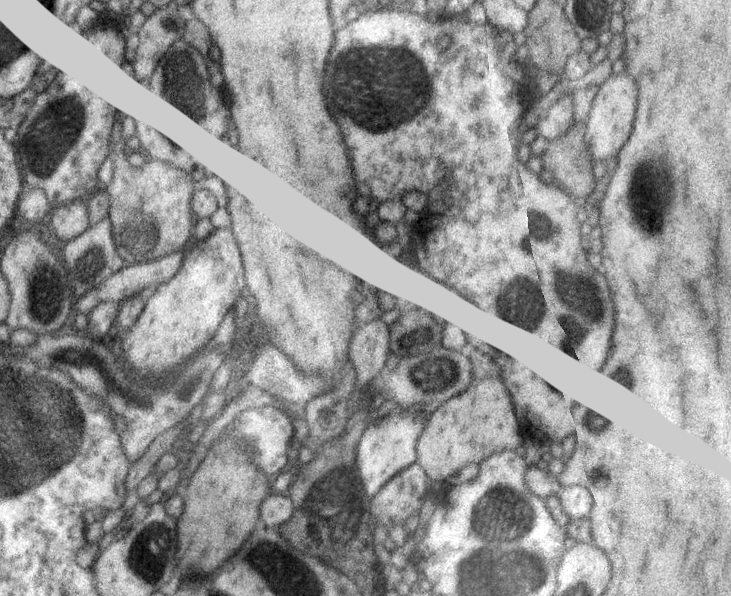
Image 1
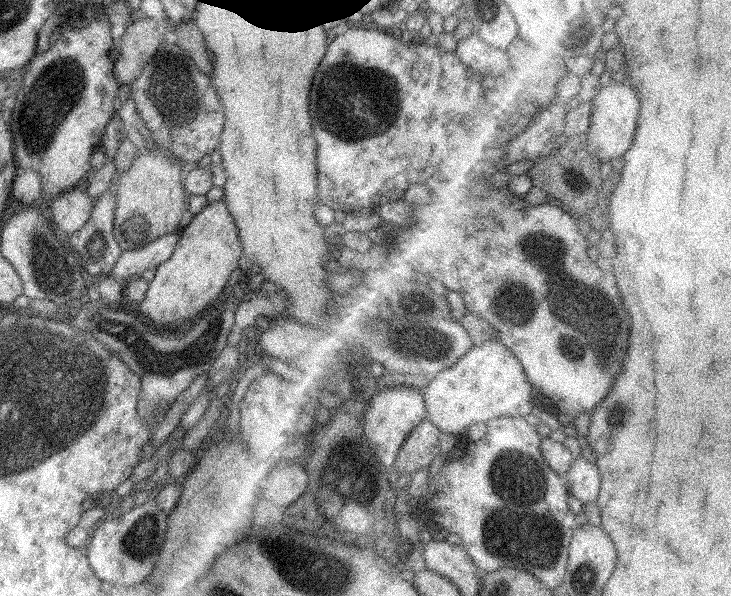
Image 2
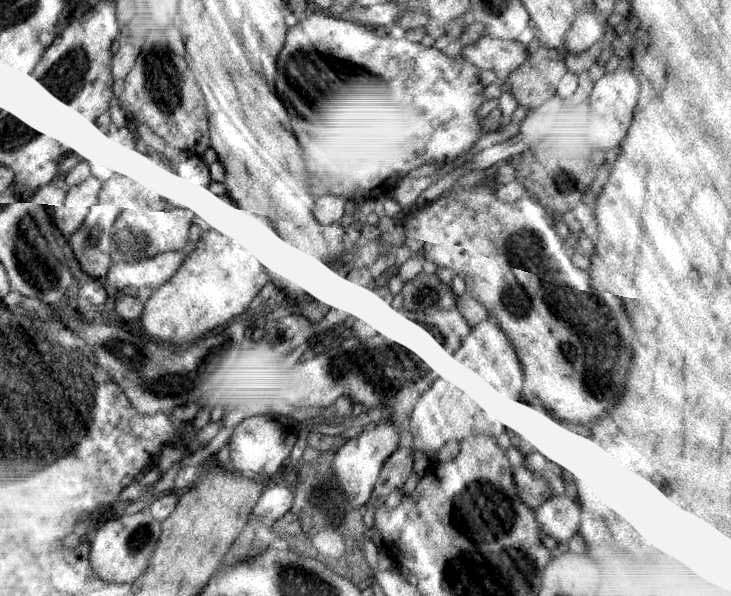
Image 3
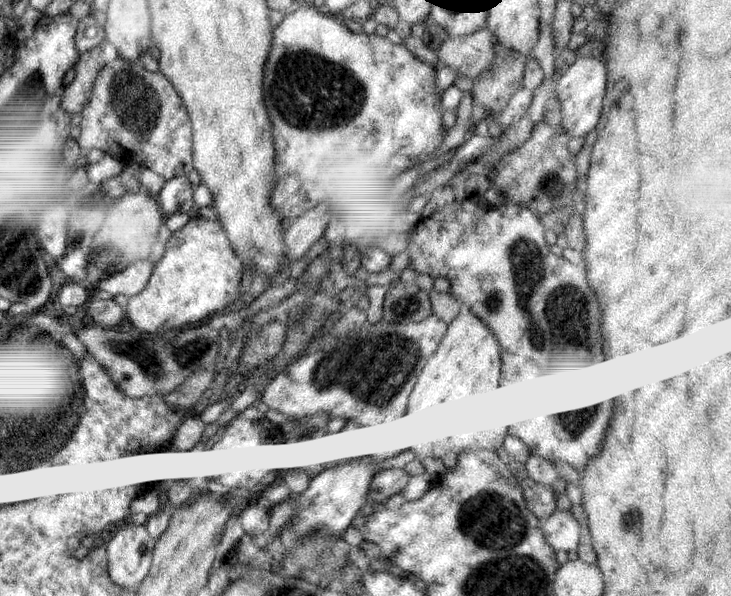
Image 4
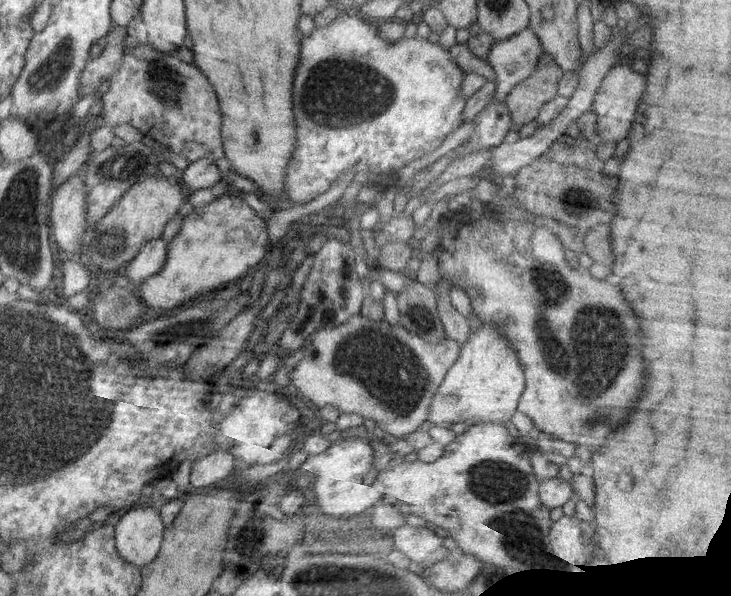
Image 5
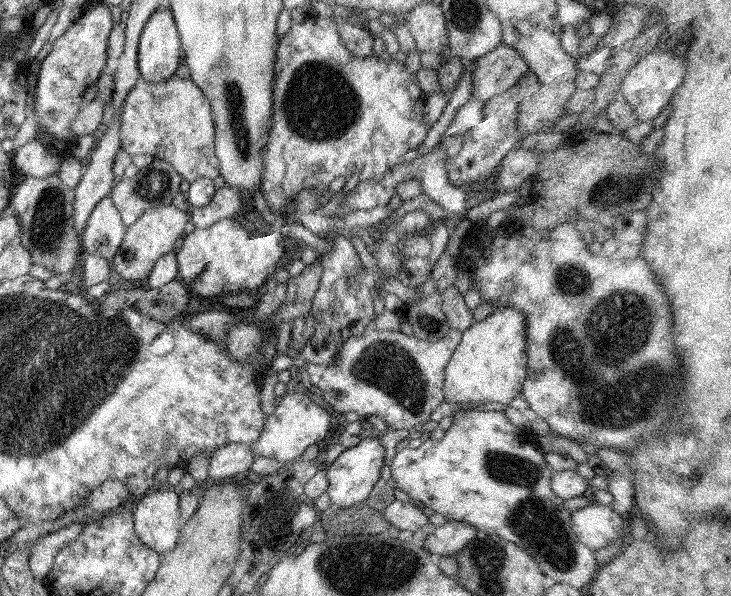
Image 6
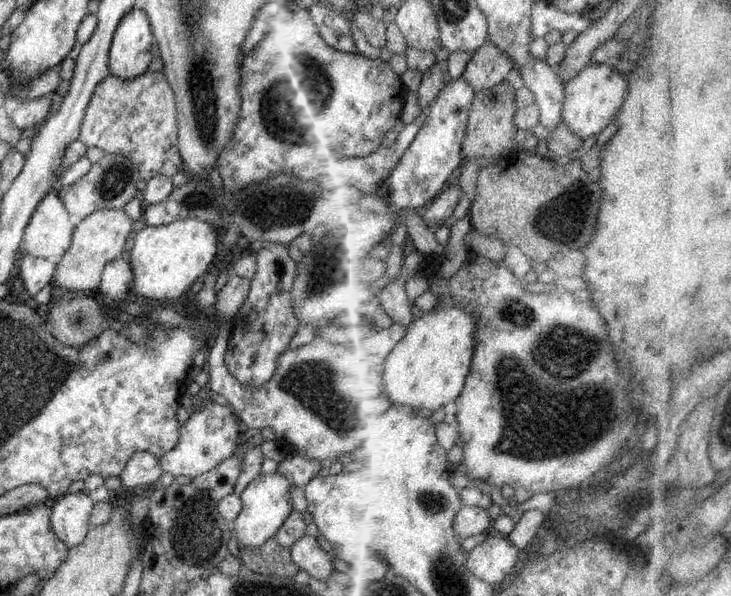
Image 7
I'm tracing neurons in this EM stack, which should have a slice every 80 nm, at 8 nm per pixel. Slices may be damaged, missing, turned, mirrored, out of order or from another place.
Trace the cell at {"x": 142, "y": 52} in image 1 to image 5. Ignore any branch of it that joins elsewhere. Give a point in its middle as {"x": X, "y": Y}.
{"x": 101, "y": 68}

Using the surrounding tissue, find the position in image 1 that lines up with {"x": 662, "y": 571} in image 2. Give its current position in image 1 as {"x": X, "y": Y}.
{"x": 655, "y": 558}

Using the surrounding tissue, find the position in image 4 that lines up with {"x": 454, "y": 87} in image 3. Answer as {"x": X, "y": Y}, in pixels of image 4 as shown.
{"x": 425, "y": 84}

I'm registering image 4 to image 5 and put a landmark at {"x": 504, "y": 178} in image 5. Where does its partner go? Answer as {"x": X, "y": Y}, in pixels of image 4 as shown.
{"x": 486, "y": 176}

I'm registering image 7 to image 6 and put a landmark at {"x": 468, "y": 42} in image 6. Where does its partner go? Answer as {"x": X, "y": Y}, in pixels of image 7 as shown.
{"x": 456, "y": 37}

